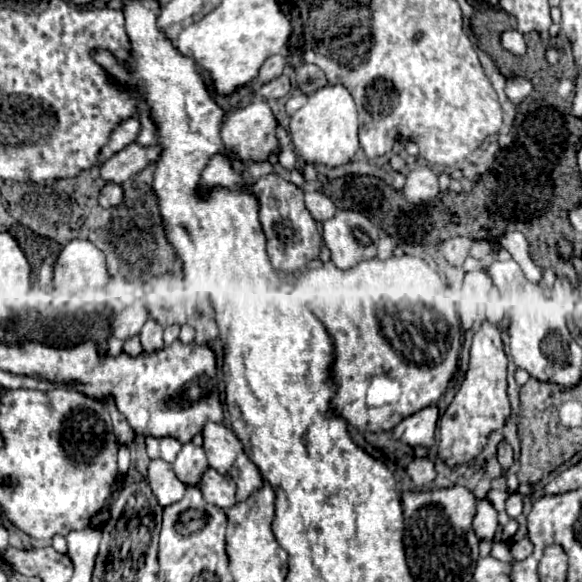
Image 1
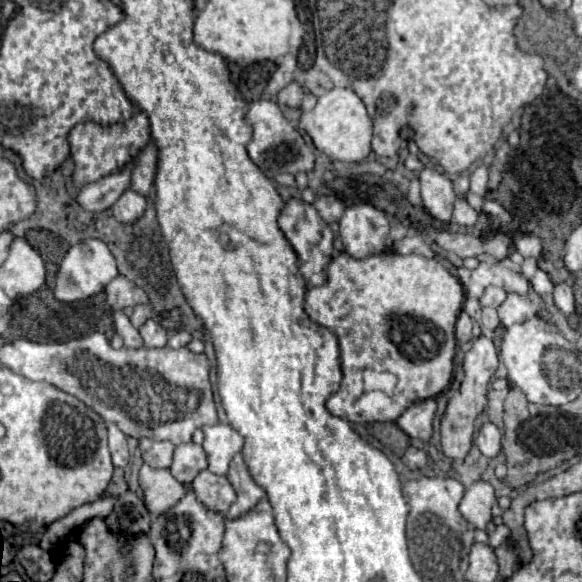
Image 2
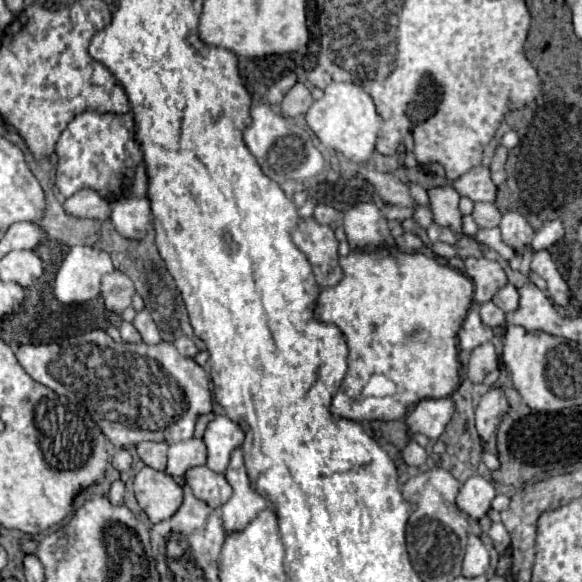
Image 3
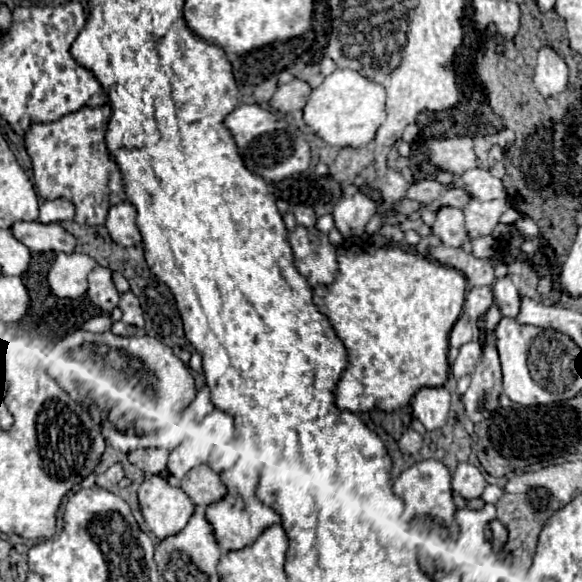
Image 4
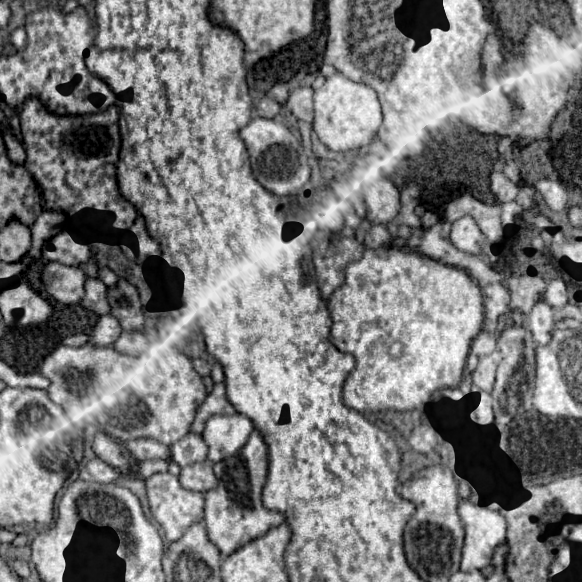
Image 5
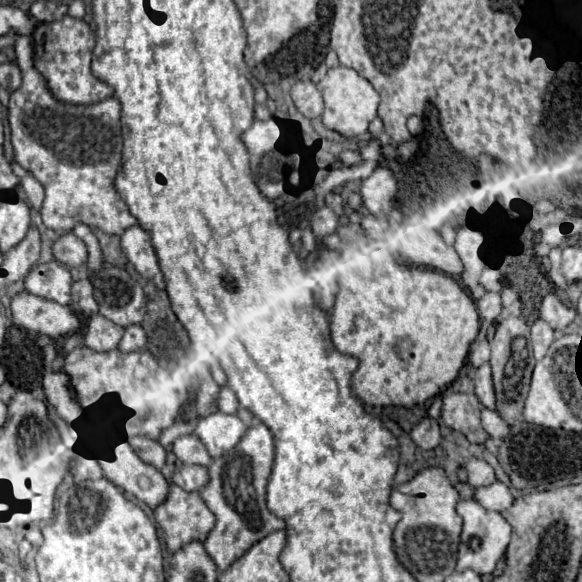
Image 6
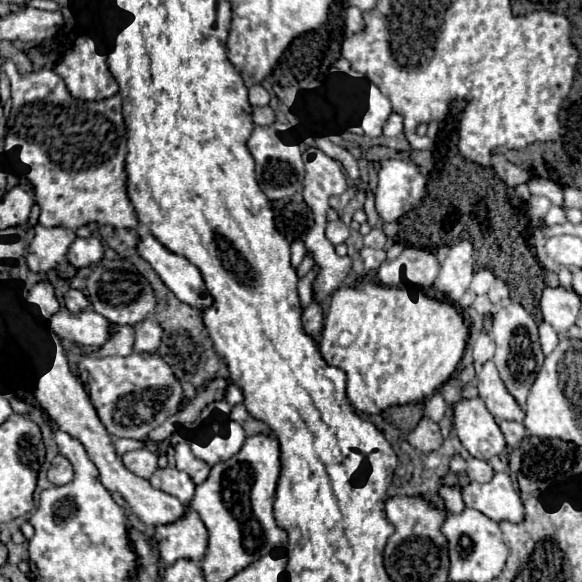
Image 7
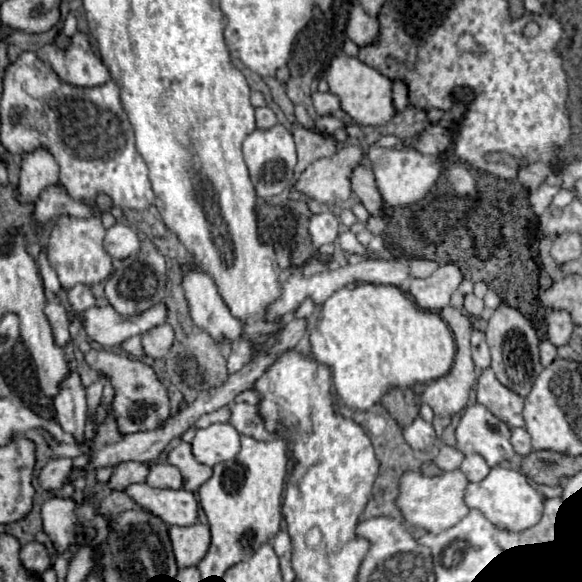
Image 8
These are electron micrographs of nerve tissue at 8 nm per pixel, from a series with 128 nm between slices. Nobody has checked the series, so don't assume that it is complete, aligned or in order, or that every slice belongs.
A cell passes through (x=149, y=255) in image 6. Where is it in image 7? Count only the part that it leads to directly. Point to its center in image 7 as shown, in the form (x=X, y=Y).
(x=179, y=274)

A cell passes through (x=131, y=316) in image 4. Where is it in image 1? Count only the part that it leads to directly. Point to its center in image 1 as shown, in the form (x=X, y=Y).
(x=151, y=337)

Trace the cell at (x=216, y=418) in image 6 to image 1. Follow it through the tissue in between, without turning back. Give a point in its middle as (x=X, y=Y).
(x=220, y=444)

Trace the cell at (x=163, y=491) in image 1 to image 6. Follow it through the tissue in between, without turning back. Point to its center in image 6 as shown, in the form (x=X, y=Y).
(x=185, y=517)

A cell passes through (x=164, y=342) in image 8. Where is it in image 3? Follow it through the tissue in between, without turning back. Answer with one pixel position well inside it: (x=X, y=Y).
(x=129, y=335)

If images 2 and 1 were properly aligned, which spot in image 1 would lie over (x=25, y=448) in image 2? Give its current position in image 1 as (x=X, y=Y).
(x=35, y=456)

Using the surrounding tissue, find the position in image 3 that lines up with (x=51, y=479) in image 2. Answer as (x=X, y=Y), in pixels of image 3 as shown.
(x=51, y=479)

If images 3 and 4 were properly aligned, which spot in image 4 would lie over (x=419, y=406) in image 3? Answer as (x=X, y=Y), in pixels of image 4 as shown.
(x=413, y=399)

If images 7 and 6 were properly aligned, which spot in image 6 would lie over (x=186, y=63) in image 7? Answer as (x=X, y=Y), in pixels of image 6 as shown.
(x=189, y=65)

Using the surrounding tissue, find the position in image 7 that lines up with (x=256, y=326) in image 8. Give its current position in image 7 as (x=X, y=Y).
(x=259, y=325)

